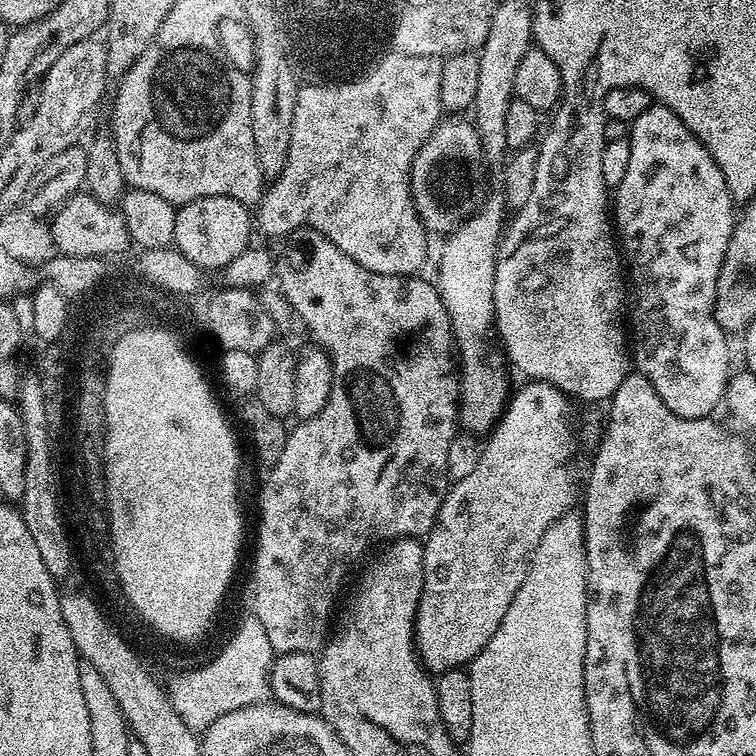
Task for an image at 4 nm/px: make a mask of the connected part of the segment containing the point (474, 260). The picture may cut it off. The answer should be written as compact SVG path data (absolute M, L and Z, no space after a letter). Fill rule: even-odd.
M492 194L477 208L473 216L463 224L458 224L453 232L443 237L444 245L440 248L440 280L438 287L440 297L448 311L448 321L452 324L452 338L458 353L458 375L460 378L460 403L458 405L458 424L468 432L491 433L497 420L504 415L504 409L510 399L508 376L492 361L488 353L488 332L493 331L496 315L494 314L494 270L496 269L496 252L500 248L502 229L505 227L504 197Z

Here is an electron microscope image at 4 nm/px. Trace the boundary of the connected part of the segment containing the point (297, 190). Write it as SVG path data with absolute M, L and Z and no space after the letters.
M401 54L375 61L371 68L352 92L327 88L323 82L305 83L297 91L286 166L265 187L254 224L266 235L281 238L299 228L313 228L366 270L383 276L411 276L423 266L430 239L414 206L412 163L426 138L442 123L442 63L435 56Z

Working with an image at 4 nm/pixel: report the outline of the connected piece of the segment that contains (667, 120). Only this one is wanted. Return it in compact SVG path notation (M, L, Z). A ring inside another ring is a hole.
M663 106L648 108L641 116L630 124L630 166L626 170L626 178L614 189L614 228L618 233L618 244L626 261L626 276L630 281L630 340L632 336L632 356L636 359L635 371L641 372L648 379L650 386L678 414L678 418L694 418L703 420L713 415L716 407L721 407L724 391L728 389L728 340L729 337L720 329L716 321L716 287L718 274L722 270L722 262L726 254L726 246L732 237L734 227L734 201L726 186L726 178L722 170L714 162L714 158L702 146L702 142L678 118L678 114Z

